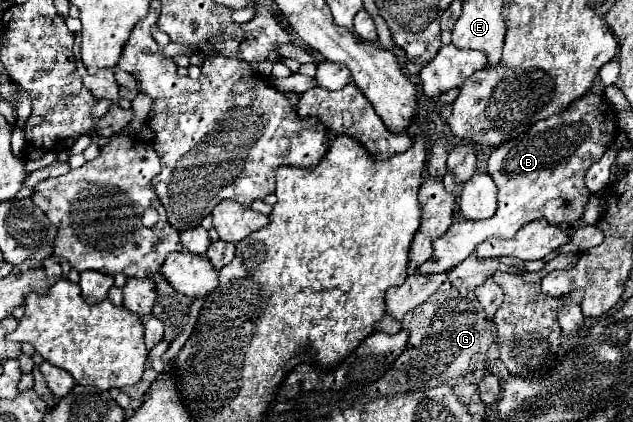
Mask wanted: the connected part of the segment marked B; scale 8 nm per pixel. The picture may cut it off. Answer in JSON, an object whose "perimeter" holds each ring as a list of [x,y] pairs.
{"perimeter":[[[585,94],[583,98],[575,100],[561,114],[551,116],[547,120],[539,120],[533,124],[533,128],[529,132],[493,148],[489,162],[487,162],[487,172],[499,188],[499,206],[497,206],[495,216],[489,220],[477,220],[477,222],[471,222],[471,220],[453,222],[453,226],[443,236],[433,240],[431,258],[425,260],[421,266],[417,266],[415,272],[421,276],[449,272],[453,266],[461,264],[467,256],[471,256],[473,250],[477,248],[477,244],[481,244],[489,238],[513,238],[521,226],[525,226],[527,222],[539,220],[539,218],[545,218],[553,226],[573,224],[573,222],[581,220],[585,204],[591,196],[591,192],[585,186],[585,170],[593,162],[597,162],[603,156],[603,152],[613,144],[615,134],[617,134],[615,126],[617,126],[617,118],[615,118],[615,110],[611,108],[611,104],[607,104],[601,94]]]}

